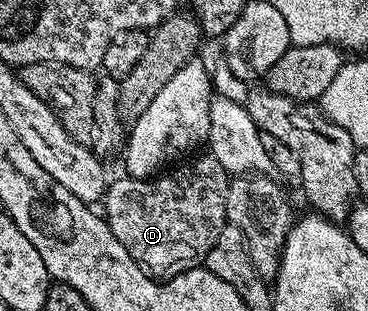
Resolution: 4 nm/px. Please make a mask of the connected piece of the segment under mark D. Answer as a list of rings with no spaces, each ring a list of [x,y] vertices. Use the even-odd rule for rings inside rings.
[[[213,156],[198,158],[191,166],[178,170],[175,174],[163,173],[149,180],[121,176],[106,187],[104,199],[104,217],[110,226],[110,234],[116,236],[124,248],[136,260],[139,266],[155,280],[175,278],[189,270],[197,270],[203,265],[212,252],[212,244],[216,244],[216,236],[226,227],[226,193],[230,187],[230,178],[225,168]]]

